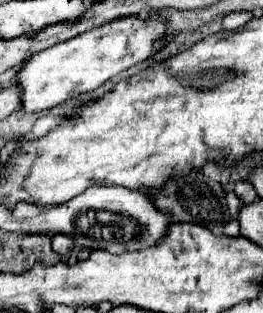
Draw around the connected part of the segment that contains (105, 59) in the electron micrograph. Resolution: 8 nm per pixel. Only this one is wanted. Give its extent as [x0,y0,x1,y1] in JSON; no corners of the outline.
[16,16,164,112]

